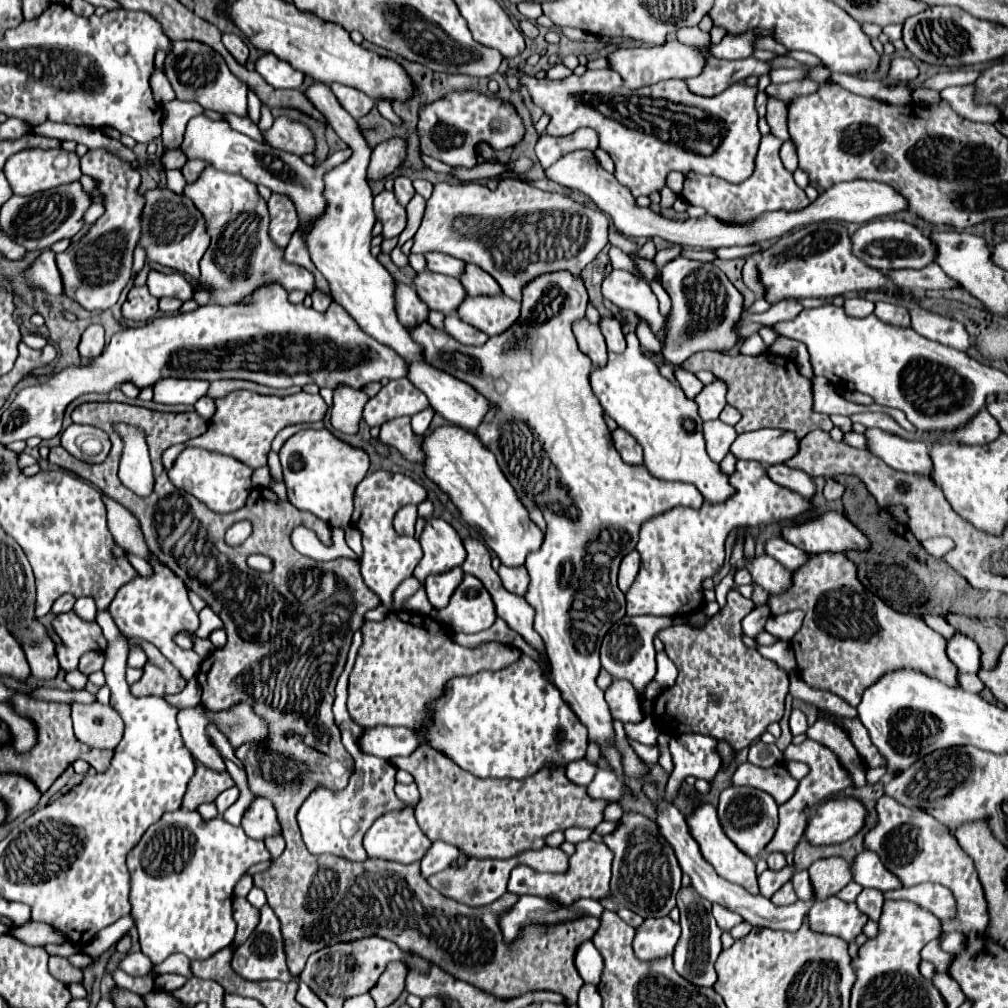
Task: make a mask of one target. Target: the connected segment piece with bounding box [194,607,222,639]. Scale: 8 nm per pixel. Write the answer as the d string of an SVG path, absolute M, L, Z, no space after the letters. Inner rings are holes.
M204 607L200 611L200 627L198 627L198 631L194 635L200 637L200 639L208 639L208 635L212 631L216 631L216 629L222 629L222 621L218 619L218 615L210 607Z

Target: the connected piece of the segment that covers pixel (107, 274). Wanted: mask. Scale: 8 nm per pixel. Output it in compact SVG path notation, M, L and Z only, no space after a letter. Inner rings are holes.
M108 149L88 151L84 157L80 157L80 165L82 165L82 173L92 177L98 183L96 189L104 197L104 207L102 207L102 203L92 203L90 205L90 209L84 215L82 233L86 233L86 229L92 223L94 225L90 227L90 231L80 241L72 243L64 253L56 255L56 261L58 261L58 269L62 273L64 293L70 299L74 299L76 303L80 303L88 311L104 311L104 309L110 309L118 301L122 289L130 281L132 253L134 253L134 249L138 245L138 239L140 239L140 215L142 215L142 209L144 209L144 197L138 193L138 189L140 189L140 173L128 161L122 161L118 155L110 153Z

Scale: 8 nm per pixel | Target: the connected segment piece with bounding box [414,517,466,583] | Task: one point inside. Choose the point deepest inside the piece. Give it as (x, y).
(443, 549)

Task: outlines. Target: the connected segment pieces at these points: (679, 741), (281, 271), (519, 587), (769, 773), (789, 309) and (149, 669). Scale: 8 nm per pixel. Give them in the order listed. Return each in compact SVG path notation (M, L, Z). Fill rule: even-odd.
M684 733L678 737L670 739L670 753L672 753L672 761L674 761L674 771L666 783L666 797L668 801L672 801L680 789L680 783L688 777L694 775L696 779L706 779L708 783L714 781L718 769L720 769L720 755L716 753L716 739L708 737L708 735L692 735L692 733Z
M208 167L198 177L198 181L186 185L184 195L192 199L194 207L204 215L206 229L212 239L200 261L202 275L198 277L200 283L194 291L210 293L218 305L238 305L248 303L258 289L274 283L282 285L288 293L296 289L314 289L314 275L300 265L284 261L284 247L278 247L270 239L268 207L256 185L248 183L242 175L232 175Z
M500 565L498 569L498 575L504 583L504 587L516 595L524 595L526 589L528 589L528 571L526 567L506 567L506 565Z
M780 761L780 763L776 763L768 769L756 767L752 763L742 763L736 769L736 773L732 777L732 783L762 789L762 791L770 793L776 799L778 805L786 803L798 789L798 781L790 775L784 761Z
M782 301L778 305L772 305L766 313L743 314L738 323L739 328L744 327L744 322L760 323L764 327L772 326L780 321L790 321L794 319L804 307L798 301Z
M128 639L128 649L132 649L134 645L140 645L148 659L144 665L142 679L130 687L132 695L164 697L164 695L180 693L184 689L186 681L180 675L180 671L154 645L142 639Z

